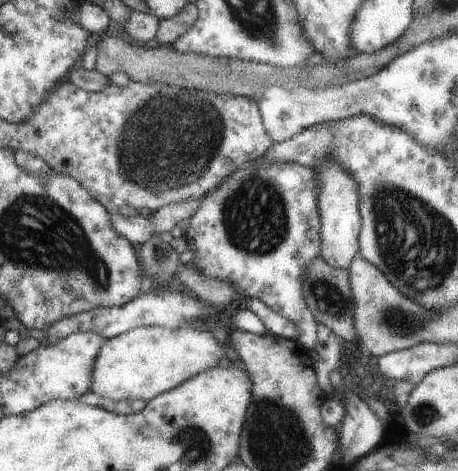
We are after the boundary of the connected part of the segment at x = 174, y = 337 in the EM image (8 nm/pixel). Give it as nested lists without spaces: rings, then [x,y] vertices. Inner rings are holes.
[[[195,325],[175,328],[175,330],[159,326],[132,328],[103,341],[97,352],[97,358],[93,362],[91,384],[87,388],[87,393],[95,394],[97,398],[107,398],[107,400],[141,399],[148,401],[162,392],[175,388],[206,368],[217,367],[219,359],[225,355],[223,350],[225,350],[223,344],[219,344],[209,331],[198,330]]]

